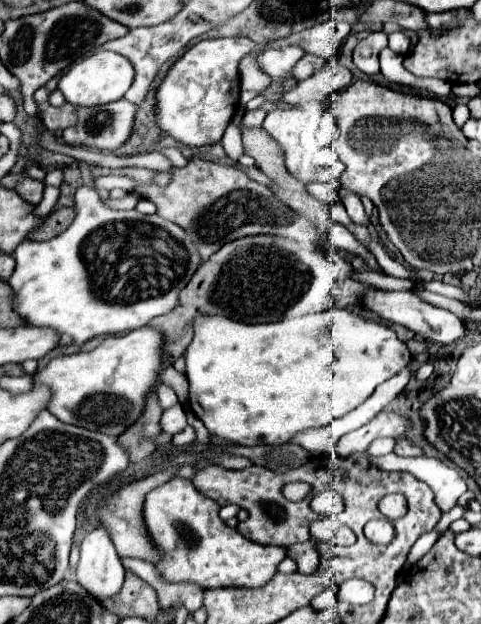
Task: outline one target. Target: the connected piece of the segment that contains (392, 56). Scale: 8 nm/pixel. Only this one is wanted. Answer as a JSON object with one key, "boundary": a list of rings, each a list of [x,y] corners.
{"boundary":[[[386,47],[386,49],[380,53],[380,71],[382,71],[382,75],[384,75],[388,81],[392,81],[392,83],[400,83],[400,85],[410,85],[410,87],[414,87],[414,85],[416,85],[416,77],[410,75],[410,73],[404,69],[402,61],[404,61],[404,57],[402,57],[400,53],[394,53],[392,49]]]}

